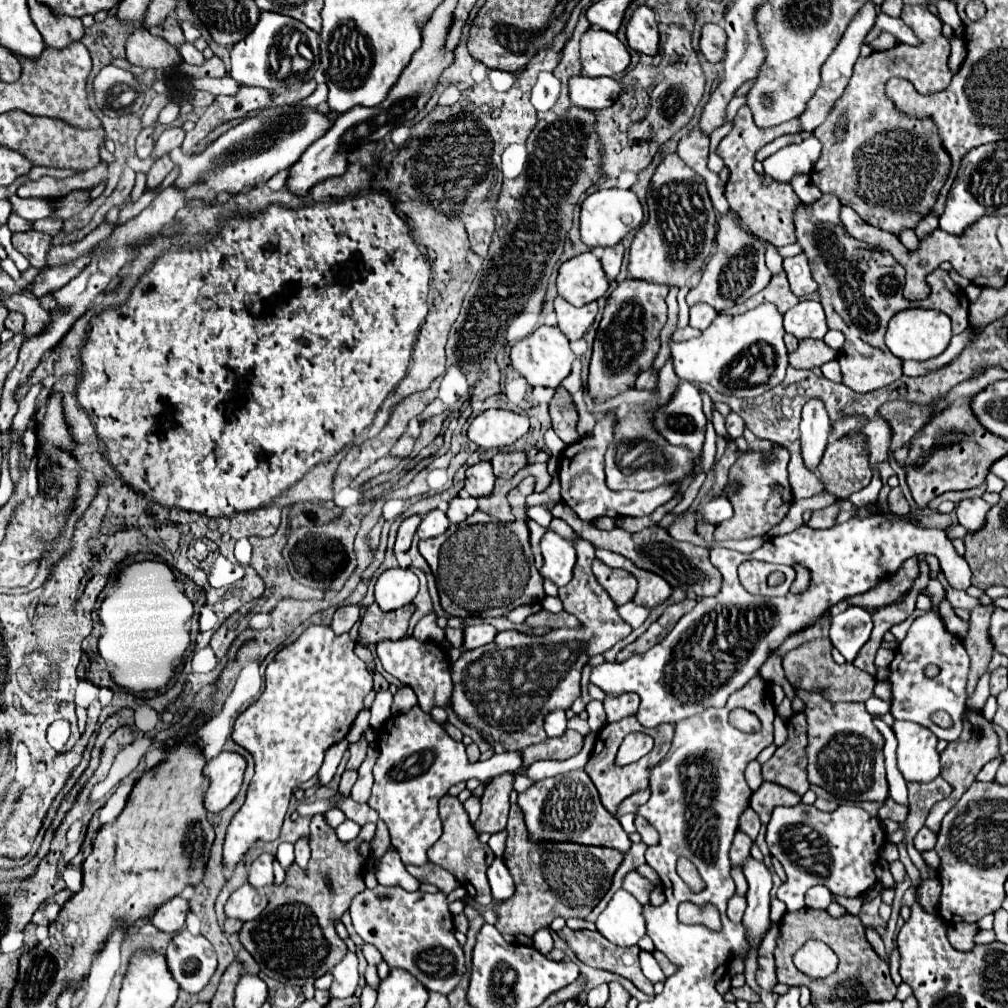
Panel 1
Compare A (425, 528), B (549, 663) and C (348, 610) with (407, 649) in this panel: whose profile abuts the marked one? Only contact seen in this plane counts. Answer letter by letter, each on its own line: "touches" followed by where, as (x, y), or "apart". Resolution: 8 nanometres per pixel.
A: apart
B: touches (452, 684)
C: apart

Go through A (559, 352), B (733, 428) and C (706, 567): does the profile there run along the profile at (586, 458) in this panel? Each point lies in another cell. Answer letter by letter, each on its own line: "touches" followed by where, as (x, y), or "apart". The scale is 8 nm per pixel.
A: apart
B: apart
C: touches (580, 517)

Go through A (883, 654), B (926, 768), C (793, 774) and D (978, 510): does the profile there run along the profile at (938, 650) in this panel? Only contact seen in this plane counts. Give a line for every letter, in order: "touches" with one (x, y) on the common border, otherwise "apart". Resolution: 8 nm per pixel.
A: touches (893, 659)
B: touches (920, 725)
C: apart
D: apart

